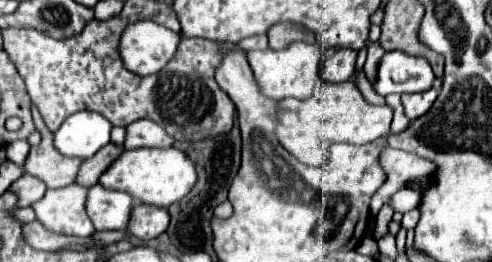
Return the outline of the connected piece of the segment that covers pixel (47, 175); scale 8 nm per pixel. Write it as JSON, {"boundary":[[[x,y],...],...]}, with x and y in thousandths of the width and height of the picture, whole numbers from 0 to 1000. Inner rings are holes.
{"boundary":[[[65,401],[65,447],[73,492],[81,500],[85,534],[81,553],[65,561],[49,630],[57,668],[85,683],[102,721],[138,714],[154,691],[163,630],[171,607],[163,599],[134,599],[114,576],[106,546],[106,508],[93,492],[79,424]]]}

